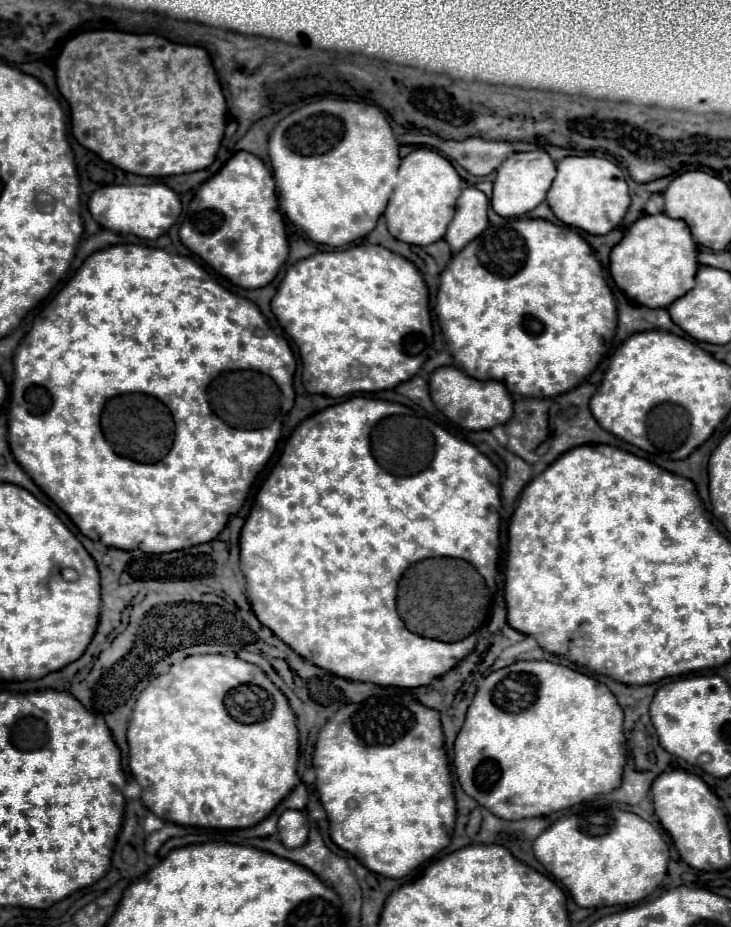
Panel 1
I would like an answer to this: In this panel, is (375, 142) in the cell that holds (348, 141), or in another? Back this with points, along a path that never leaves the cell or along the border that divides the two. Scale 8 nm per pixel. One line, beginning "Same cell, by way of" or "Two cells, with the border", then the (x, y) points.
Same cell, by way of (362, 141)

